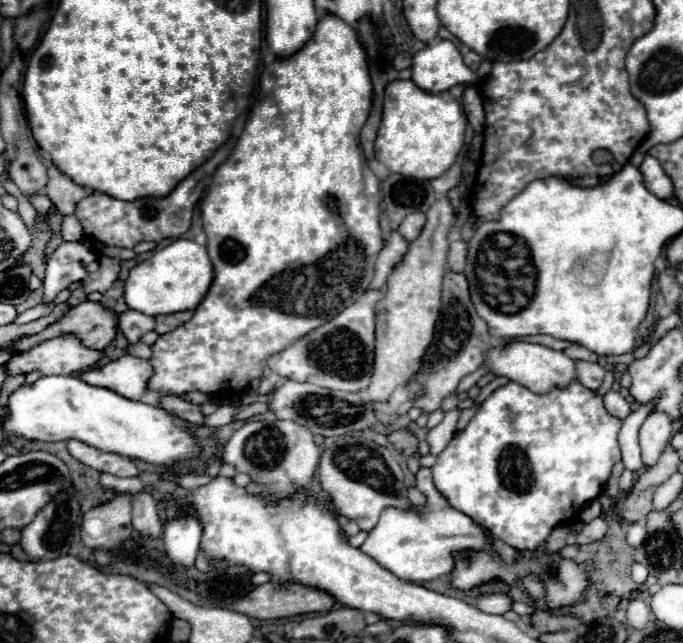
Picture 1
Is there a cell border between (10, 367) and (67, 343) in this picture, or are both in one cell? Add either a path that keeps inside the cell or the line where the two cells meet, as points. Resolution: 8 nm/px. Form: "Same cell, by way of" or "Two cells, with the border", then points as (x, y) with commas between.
Same cell, by way of (35, 353)

